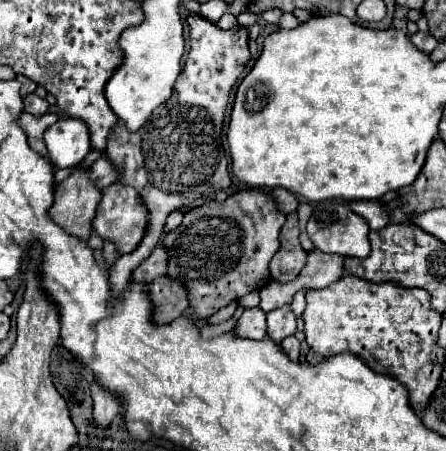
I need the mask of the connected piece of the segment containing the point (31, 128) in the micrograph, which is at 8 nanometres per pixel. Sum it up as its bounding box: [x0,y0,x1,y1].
[19,112,59,156]

